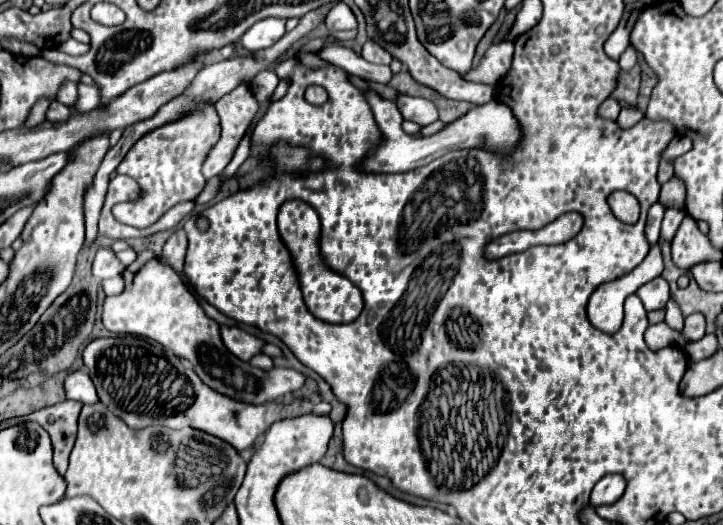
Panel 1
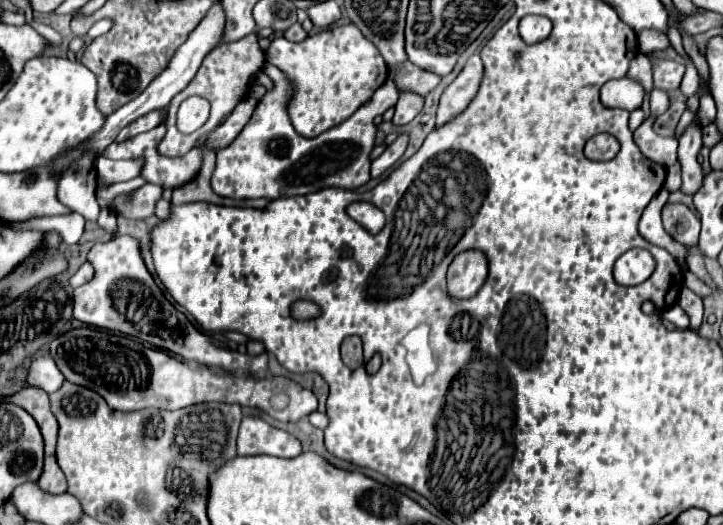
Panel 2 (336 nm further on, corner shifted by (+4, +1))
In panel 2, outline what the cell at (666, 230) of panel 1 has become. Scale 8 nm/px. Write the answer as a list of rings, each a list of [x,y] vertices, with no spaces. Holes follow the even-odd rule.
[[[697,117],[687,127],[687,131],[681,135],[679,151],[677,151],[679,163],[681,163],[681,177],[683,177],[681,193],[685,193],[685,195],[695,195],[703,187],[703,179],[705,179],[703,167],[693,153],[693,142],[702,142],[701,125],[699,125]]]

